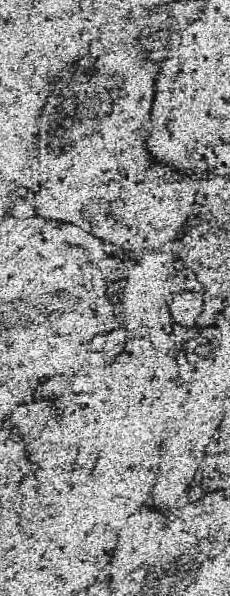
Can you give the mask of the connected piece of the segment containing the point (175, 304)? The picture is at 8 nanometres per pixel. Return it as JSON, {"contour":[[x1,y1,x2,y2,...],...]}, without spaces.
{"contour":[[181,291,177,293,167,309,169,309,169,315,171,315,171,321,183,329,191,327,195,321,197,321,197,315,199,315,199,307,201,307,201,299,193,293,187,293,187,291]]}

